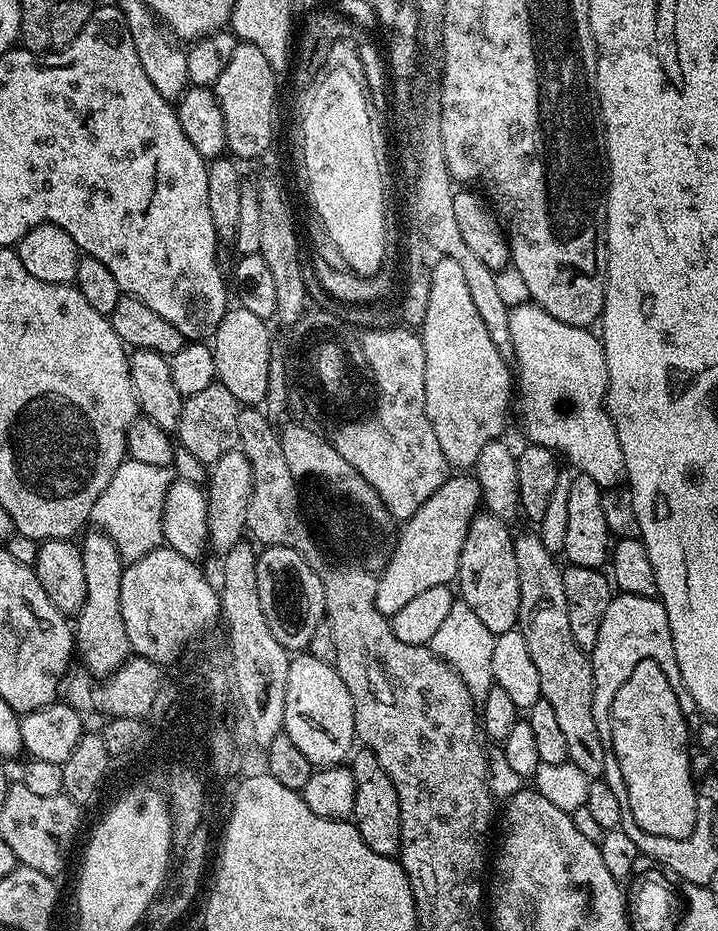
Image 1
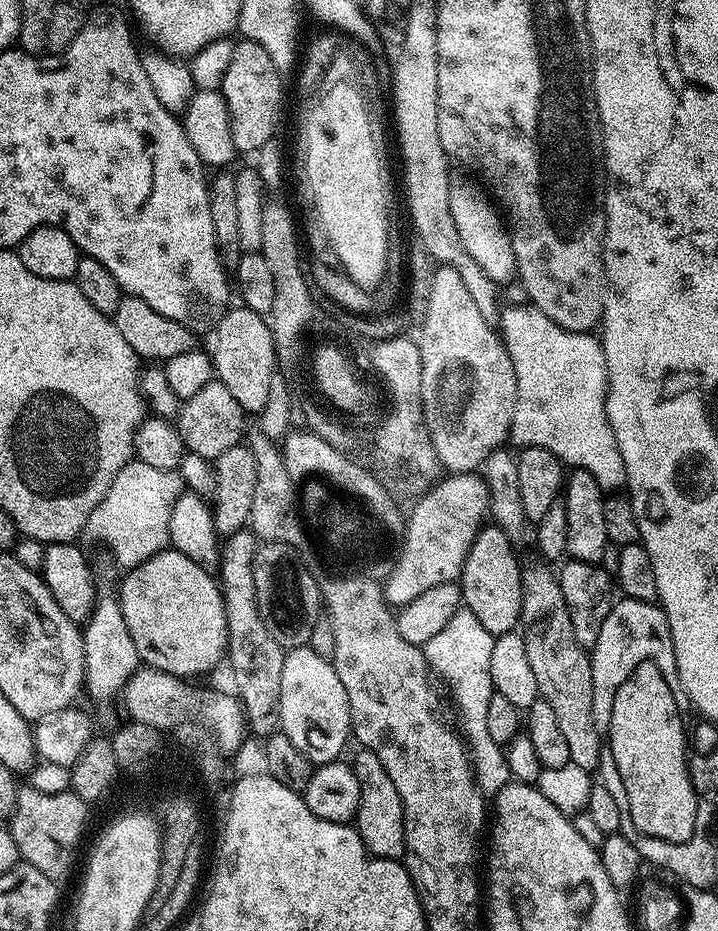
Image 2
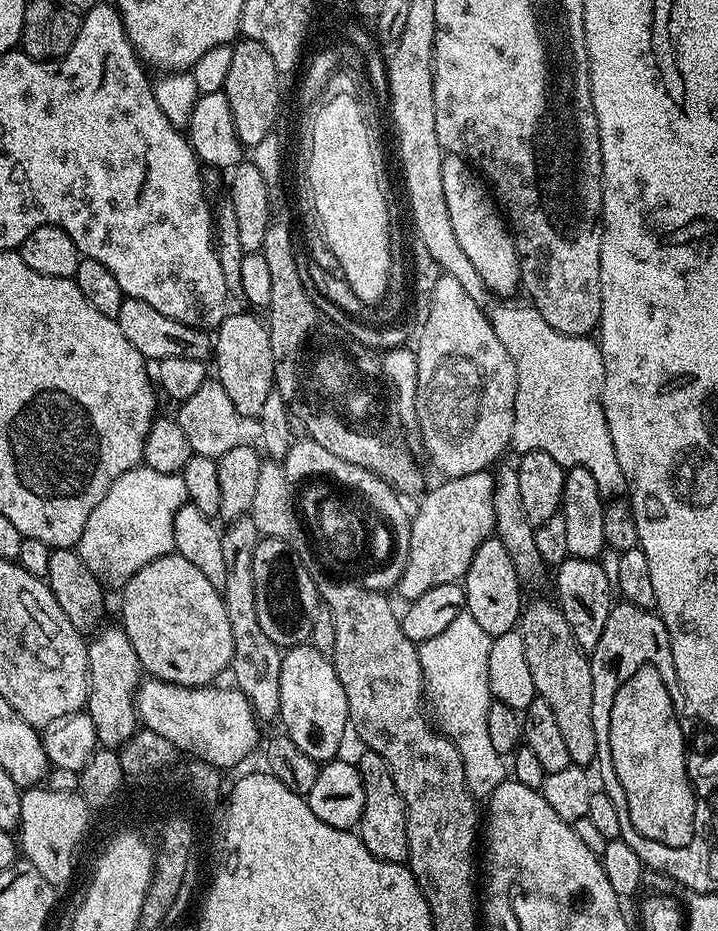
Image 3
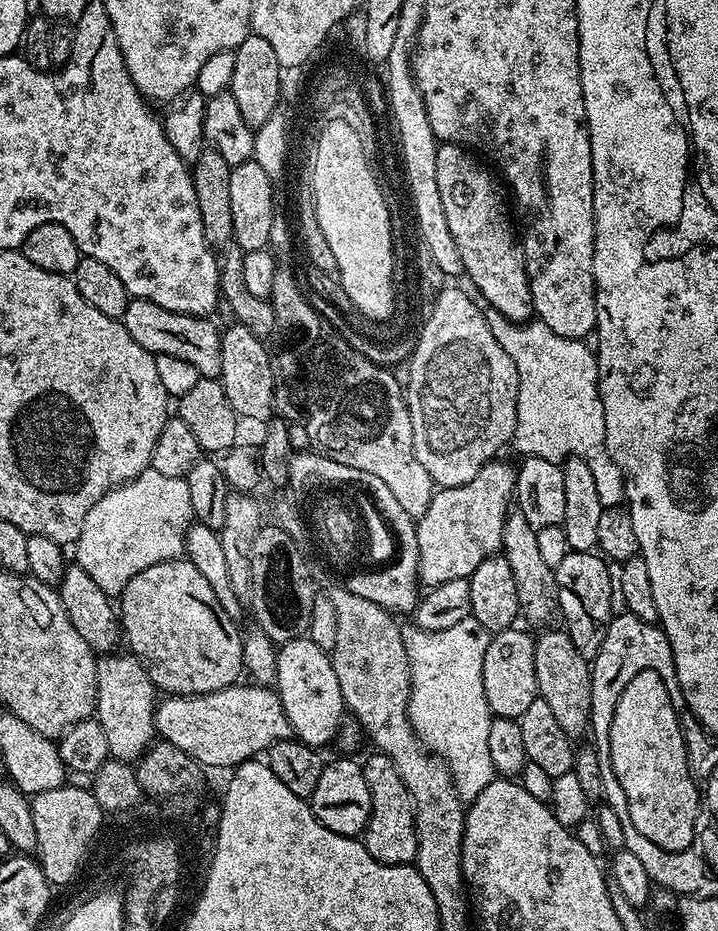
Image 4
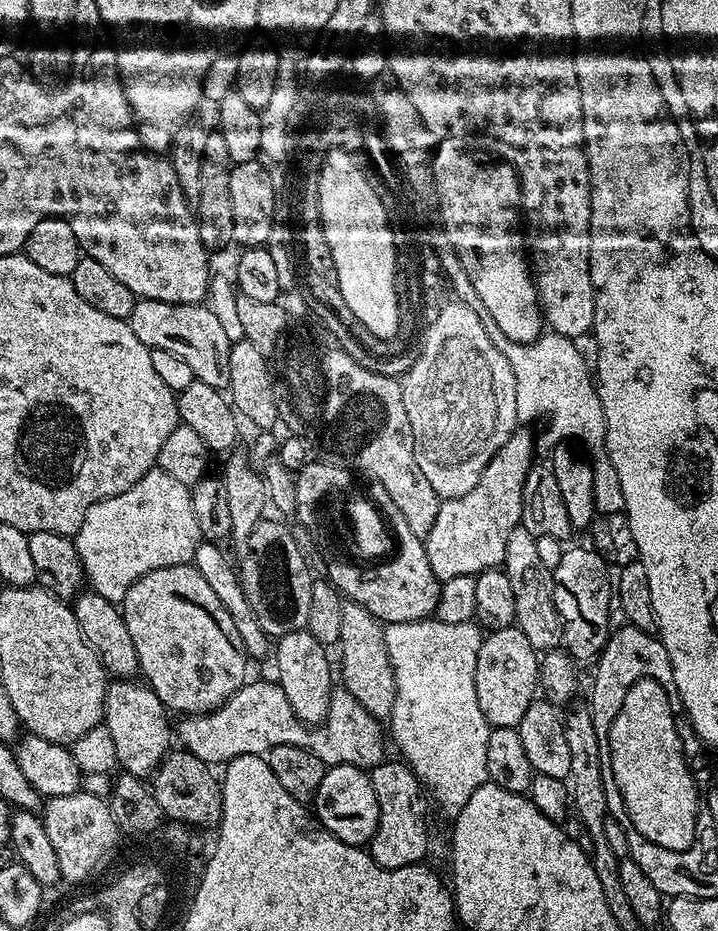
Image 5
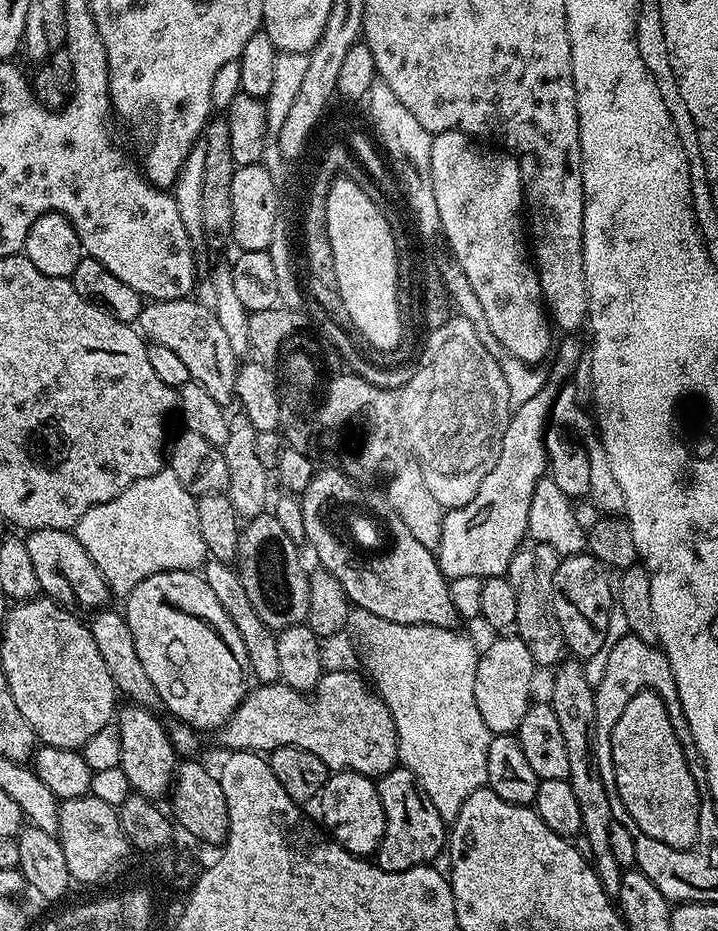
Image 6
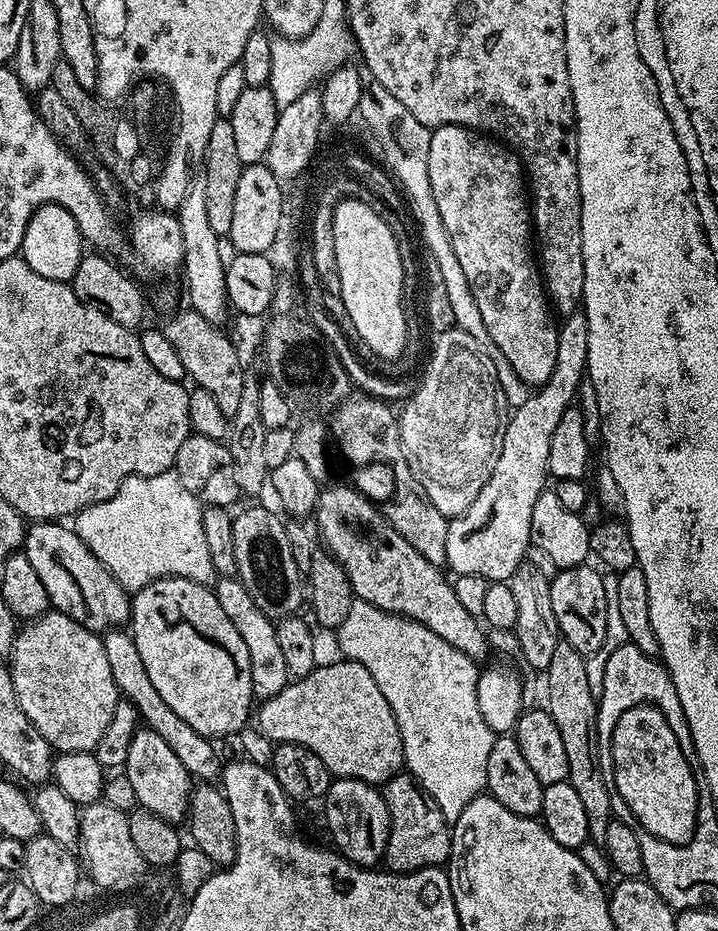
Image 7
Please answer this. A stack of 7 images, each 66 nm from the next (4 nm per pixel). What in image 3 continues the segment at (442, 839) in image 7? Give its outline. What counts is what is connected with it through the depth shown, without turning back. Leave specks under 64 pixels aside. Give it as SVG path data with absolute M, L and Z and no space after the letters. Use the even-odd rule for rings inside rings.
M361 751L358 767L364 787L364 809L358 825L360 841L370 850L370 854L379 860L391 864L404 864L408 858L408 839L406 838L406 806L394 786L390 766L378 754Z

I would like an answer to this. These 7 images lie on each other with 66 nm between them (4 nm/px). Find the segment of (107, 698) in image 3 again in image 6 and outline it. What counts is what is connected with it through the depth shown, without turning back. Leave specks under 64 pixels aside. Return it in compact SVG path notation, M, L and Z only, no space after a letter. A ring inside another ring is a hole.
M129 703L128 708L121 707L118 712L120 730L120 766L133 793L148 800L159 801L160 796L167 797L174 783L178 757L172 739L168 737L166 724L156 717L151 708L142 708L139 704Z

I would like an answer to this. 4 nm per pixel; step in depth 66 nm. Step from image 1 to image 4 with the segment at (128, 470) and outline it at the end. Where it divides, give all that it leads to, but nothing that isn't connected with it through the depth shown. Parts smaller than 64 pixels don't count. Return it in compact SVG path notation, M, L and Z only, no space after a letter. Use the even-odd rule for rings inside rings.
M150 466L142 474L138 474L125 484L111 488L101 500L94 502L86 514L86 522L82 522L82 534L74 545L75 563L80 565L94 583L103 590L107 596L119 598L124 592L126 582L134 578L142 570L150 566L158 566L158 562L179 560L184 556L184 543L188 528L194 523L192 507L190 506L190 486L187 479L182 476L166 478L166 474L158 474Z

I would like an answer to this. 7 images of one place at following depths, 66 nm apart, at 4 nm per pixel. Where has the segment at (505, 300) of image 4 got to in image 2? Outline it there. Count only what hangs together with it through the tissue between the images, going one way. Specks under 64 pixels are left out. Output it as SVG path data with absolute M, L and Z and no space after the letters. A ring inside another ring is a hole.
M456 182L453 183L450 190L450 215L454 217L458 238L462 238L462 246L466 246L470 258L474 258L474 262L478 262L482 270L486 270L491 280L503 282L503 280L510 279L511 276L513 279L516 272L516 259L512 238L508 235L505 221L497 205L479 187L477 188L472 184Z

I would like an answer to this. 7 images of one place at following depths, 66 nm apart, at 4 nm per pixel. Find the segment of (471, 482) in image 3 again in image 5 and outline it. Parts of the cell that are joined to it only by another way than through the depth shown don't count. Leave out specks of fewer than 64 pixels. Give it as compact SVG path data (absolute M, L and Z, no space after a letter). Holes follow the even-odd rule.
M513 432L502 450L490 458L486 470L482 470L482 478L478 478L478 486L474 486L470 494L462 494L441 503L430 532L423 539L424 549L430 558L430 570L434 570L441 582L458 578L458 574L476 576L503 565L510 530L521 527L524 483L534 463L532 440L534 444L534 436L528 432Z

